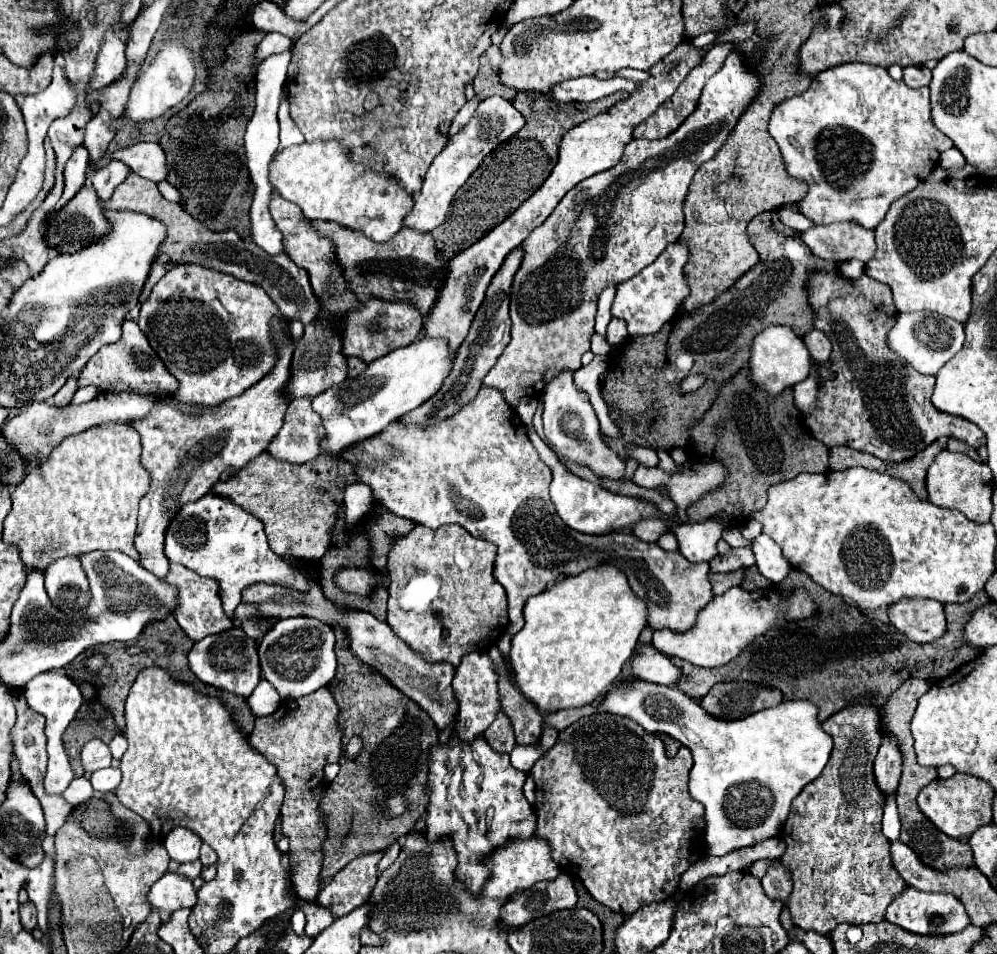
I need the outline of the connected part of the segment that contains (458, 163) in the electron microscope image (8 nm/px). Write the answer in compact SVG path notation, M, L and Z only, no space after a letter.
M503 96L485 98L479 104L479 108L475 110L475 114L471 116L471 120L449 140L449 144L441 150L441 154L429 166L423 188L421 188L419 196L415 196L415 206L409 212L409 216L405 216L403 224L407 228L421 230L421 232L437 228L447 218L447 210L449 210L449 204L451 204L455 192L479 168L483 158L491 150L495 150L501 142L505 142L515 132L519 132L523 128L523 124L525 124L525 118L513 108L513 104L509 100L505 100Z

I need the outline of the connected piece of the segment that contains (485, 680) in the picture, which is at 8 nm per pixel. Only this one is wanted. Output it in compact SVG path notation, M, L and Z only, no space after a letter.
M479 652L465 654L453 678L453 692L459 702L459 716L455 724L457 734L461 740L471 742L477 734L483 734L489 728L489 724L495 720L497 710L501 708L497 694L497 674L493 670L493 662L489 660L489 656L479 656Z

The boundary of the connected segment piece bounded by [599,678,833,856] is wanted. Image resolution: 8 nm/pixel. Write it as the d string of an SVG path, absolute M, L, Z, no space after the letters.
M617 678L617 682L605 692L599 706L603 712L637 722L651 734L663 732L679 738L681 744L691 750L693 768L689 774L689 794L693 800L705 806L705 842L707 854L713 856L725 856L733 850L755 846L757 842L779 836L779 830L789 816L791 802L805 784L823 772L833 748L831 736L823 732L821 722L817 720L817 706L807 700L781 702L775 708L755 712L741 720L717 720L709 716L695 700L687 698L679 688L649 684L639 678Z

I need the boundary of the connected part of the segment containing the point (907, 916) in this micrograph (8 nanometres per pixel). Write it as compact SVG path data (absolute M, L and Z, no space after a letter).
M905 886L901 894L893 898L885 912L885 920L893 922L907 932L913 934L953 934L967 928L969 916L963 908L963 904L953 894L933 894L933 892L921 892L913 886Z

